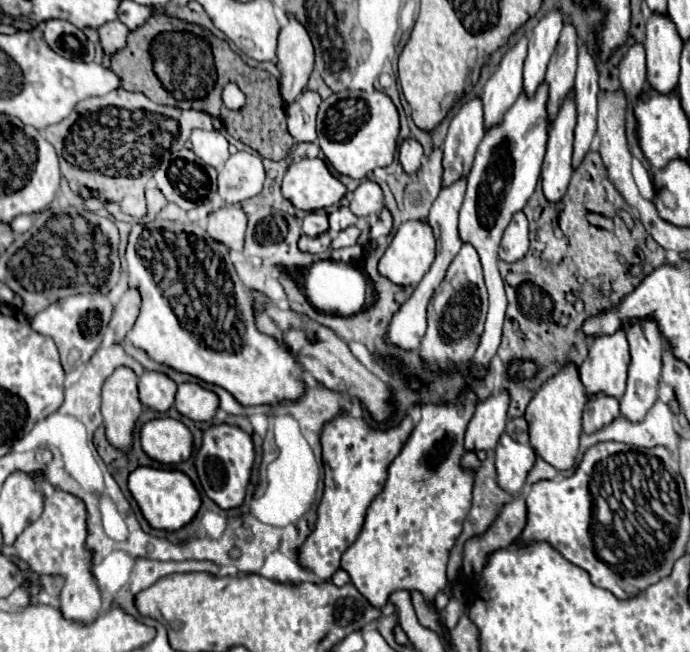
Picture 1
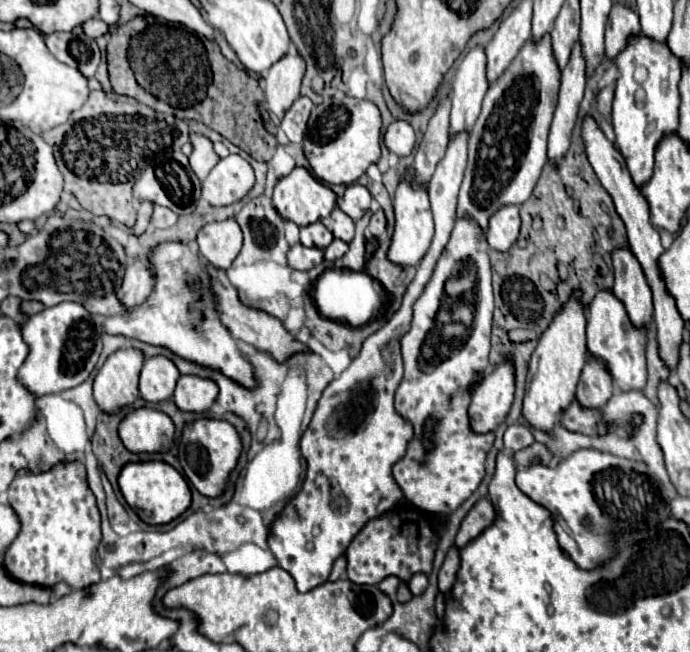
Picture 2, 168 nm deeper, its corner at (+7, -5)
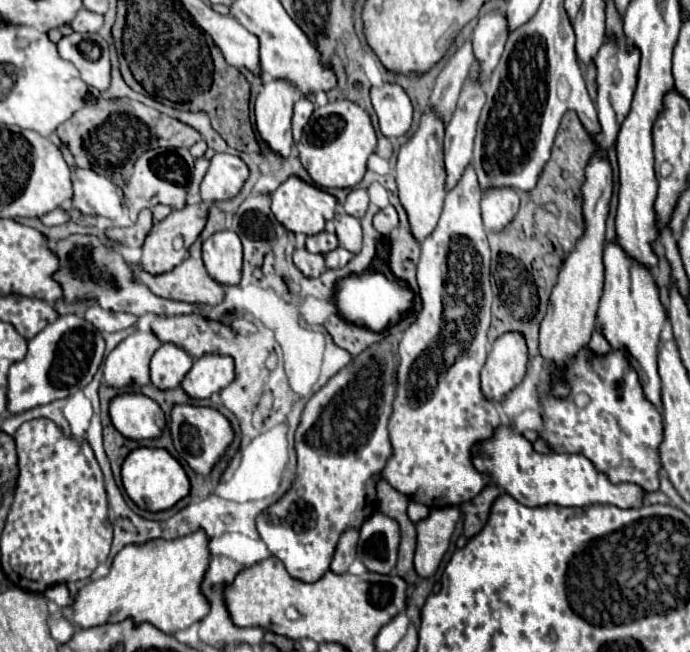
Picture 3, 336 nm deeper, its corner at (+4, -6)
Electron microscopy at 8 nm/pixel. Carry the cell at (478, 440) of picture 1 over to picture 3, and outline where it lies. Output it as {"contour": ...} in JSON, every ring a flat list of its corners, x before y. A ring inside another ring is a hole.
{"contour":[[518,331,500,335,488,353,482,369,482,391,488,399,500,401,524,377,528,363,526,339]]}

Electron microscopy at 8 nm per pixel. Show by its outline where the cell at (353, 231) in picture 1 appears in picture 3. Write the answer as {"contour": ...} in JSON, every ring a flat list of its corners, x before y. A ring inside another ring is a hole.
{"contour":[[340,245,340,247,336,247,334,251,326,253,324,257,326,257,326,267,328,267,328,269,342,269,354,255]]}

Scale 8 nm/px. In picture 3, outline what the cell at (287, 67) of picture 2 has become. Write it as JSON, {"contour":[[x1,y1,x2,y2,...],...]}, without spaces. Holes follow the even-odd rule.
{"contour":[[270,81,264,85,264,91,256,97,254,115,256,129,264,143,278,153,280,157,288,157,292,153,292,105,294,105,296,89,288,85,288,81]]}

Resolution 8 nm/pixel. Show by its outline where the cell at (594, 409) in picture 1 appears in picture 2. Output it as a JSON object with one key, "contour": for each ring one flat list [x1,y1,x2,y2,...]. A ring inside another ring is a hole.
{"contour":[[591,356,583,366,581,382,577,386,579,406,601,410,613,396,611,390,613,390,613,380,611,380,605,364,601,364,601,360]]}

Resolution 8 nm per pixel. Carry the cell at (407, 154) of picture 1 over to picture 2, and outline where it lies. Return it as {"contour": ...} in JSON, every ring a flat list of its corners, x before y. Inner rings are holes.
{"contour":[[395,120,385,132,385,146,397,156,409,156,415,148,415,132,407,122]]}

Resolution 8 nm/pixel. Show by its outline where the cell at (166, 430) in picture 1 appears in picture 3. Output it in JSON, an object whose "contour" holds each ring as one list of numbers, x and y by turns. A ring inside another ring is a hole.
{"contour":[[122,393,110,401,112,425,128,439,160,437,166,419,156,401,142,393]]}

